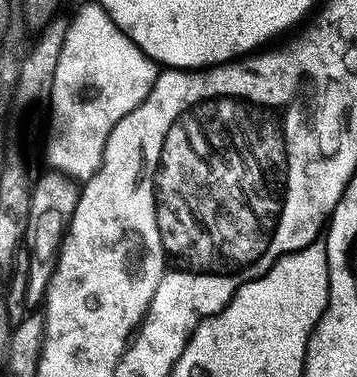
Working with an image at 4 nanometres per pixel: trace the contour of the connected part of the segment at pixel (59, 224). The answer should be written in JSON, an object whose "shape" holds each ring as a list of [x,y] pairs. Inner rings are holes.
{"shape":[[[60,170],[45,173],[40,180],[38,177],[31,185],[29,222],[25,239],[25,249],[31,259],[28,285],[25,287],[25,300],[28,305],[39,306],[44,303],[47,287],[55,273],[55,264],[59,261],[59,251],[67,236],[67,228],[71,225],[73,210],[77,210],[80,191],[80,185]]]}

